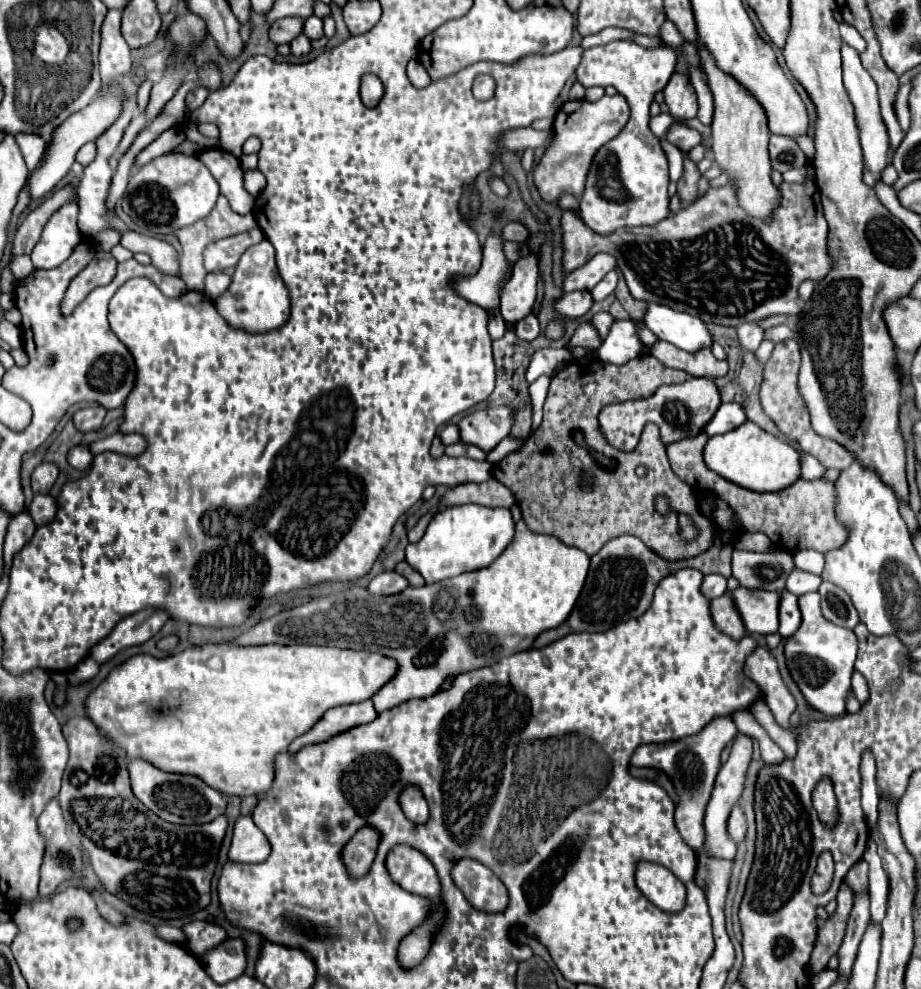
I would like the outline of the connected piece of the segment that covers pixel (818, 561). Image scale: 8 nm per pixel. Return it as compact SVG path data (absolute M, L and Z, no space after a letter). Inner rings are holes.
M803 549L803 551L797 551L795 553L795 565L797 565L797 569L803 569L803 571L809 571L809 573L821 575L823 565L825 565L825 557L819 551Z

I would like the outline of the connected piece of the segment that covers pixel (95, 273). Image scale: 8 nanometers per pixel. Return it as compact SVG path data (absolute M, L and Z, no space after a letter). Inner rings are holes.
M99 251L95 259L87 265L87 269L83 269L69 285L61 305L61 313L69 315L75 309L75 305L89 295L89 291L93 291L99 285L111 283L115 277L115 269L117 269L117 261L113 259L113 255Z

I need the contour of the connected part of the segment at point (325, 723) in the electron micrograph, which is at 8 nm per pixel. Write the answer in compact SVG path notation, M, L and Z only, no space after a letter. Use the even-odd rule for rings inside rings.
M371 699L363 701L363 703L355 703L355 705L341 705L335 709L329 709L323 719L305 735L297 737L291 745L289 745L289 753L297 753L299 749L303 749L305 745L317 745L317 743L325 743L331 737L353 729L357 725L365 725L371 723L377 717Z

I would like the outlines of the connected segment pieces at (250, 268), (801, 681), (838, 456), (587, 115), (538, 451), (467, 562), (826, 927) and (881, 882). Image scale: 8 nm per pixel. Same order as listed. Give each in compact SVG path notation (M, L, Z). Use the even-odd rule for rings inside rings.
M263 239L257 245L251 245L243 253L243 257L237 263L235 273L231 277L229 289L221 297L215 299L215 309L231 327L249 331L249 333L273 331L287 323L287 319L291 315L289 291L275 265L275 249L267 239Z
M817 593L801 595L799 609L803 615L803 623L799 631L785 643L787 667L797 685L801 685L801 693L805 695L809 705L813 705L821 713L831 713L831 717L843 715L847 695L851 691L851 675L857 657L857 637L851 629L835 627L833 623L827 623L827 619L823 619Z
M789 339L789 341L783 341L783 343L775 345L771 359L765 363L765 381L761 385L763 411L775 421L775 425L781 429L781 433L785 433L791 441L799 443L805 453L815 455L827 469L835 467L835 469L843 471L855 461L855 455L849 449L845 449L843 445L835 443L833 439L821 437L813 431L811 421L809 421L807 405L805 405L805 401L803 401L803 397L797 389L799 365L801 365L801 353L799 353L799 343L795 339Z
M603 95L599 101L579 101L577 109L567 115L567 121L563 127L555 129L555 141L545 151L543 159L539 161L535 169L535 185L545 201L557 201L563 191L579 197L585 187L585 179L591 167L591 161L595 153L609 143L615 135L621 133L625 123L629 121L629 105L623 95Z
M641 353L625 365L605 363L597 359L597 355L587 355L583 359L571 359L555 375L573 375L573 379L551 379L541 427L529 437L521 451L499 461L499 473L493 473L495 479L513 491L527 527L535 533L553 535L561 543L585 551L589 557L619 535L639 537L651 551L667 561L689 559L705 553L713 545L715 525L701 515L695 491L691 489L689 495L689 489L685 491L689 485L673 473L665 453L665 443L659 437L659 427L655 423L647 423L637 449L625 453L607 443L597 419L605 405L621 403L625 401L623 397L647 399L657 387L683 383L689 375L685 371L665 367L651 353ZM571 431L579 431L581 439L567 439ZM637 465L645 465L649 469L647 477L635 475ZM559 481L565 485L565 495L561 497L553 493L553 485ZM661 495L669 499L671 507L665 515L655 509L655 497ZM679 513L687 513L695 527L699 527L699 537L691 543L685 543L679 537Z
M461 505L437 513L423 539L407 547L407 561L423 575L425 583L443 581L467 571L489 567L513 541L515 521L509 509L491 509L483 505Z
M843 885L837 895L837 911L827 919L827 923L823 923L819 927L815 951L809 961L809 967L813 973L823 971L827 967L829 959L839 951L843 937L845 937L851 907L853 907L853 891L847 885Z
M875 841L867 843L863 859L869 863L869 899L871 899L871 919L881 921L887 911L889 899L889 875L881 865Z

